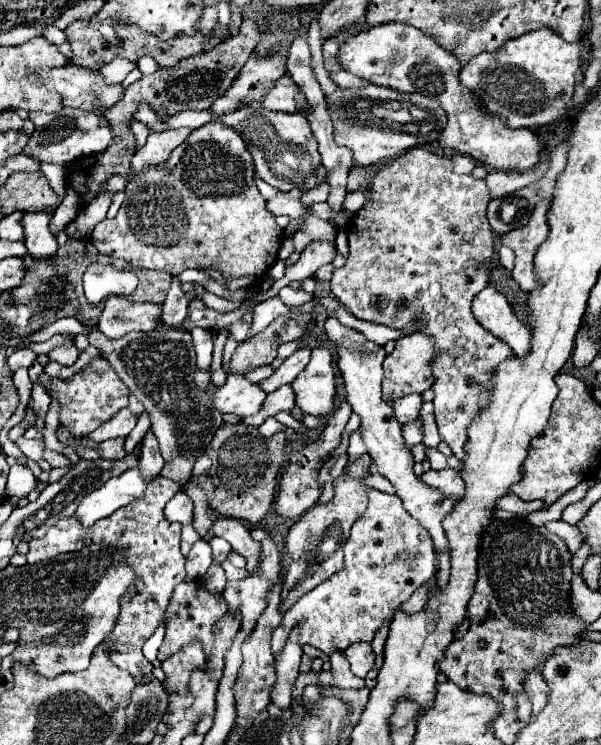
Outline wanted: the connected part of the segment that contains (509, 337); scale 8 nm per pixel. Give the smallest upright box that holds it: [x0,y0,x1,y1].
[471,287,533,357]

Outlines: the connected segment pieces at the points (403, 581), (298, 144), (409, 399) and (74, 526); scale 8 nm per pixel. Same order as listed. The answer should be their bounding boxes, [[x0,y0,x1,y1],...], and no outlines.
[[271,491,435,655],[134,103,321,191],[393,393,423,423],[27,477,185,683]]

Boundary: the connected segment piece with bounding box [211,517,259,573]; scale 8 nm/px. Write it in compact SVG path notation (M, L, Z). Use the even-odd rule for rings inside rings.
M221 517L221 519L213 521L211 531L215 537L223 537L225 541L229 541L231 547L247 559L249 573L255 571L255 559L259 557L259 543L249 537L249 531L245 525L241 525L241 521Z

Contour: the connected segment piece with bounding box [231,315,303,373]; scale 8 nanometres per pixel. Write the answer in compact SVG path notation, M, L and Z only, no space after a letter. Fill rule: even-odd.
M281 315L277 317L269 327L265 327L259 335L255 335L249 341L239 343L239 347L233 353L231 359L231 373L243 373L253 367L269 365L275 355L277 347L285 341L295 341L303 337L301 325L297 321Z

